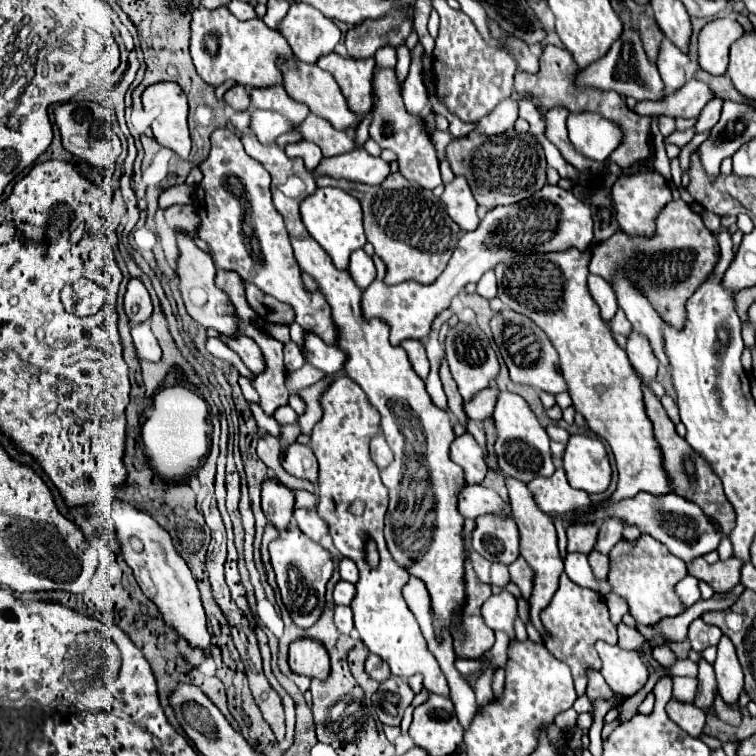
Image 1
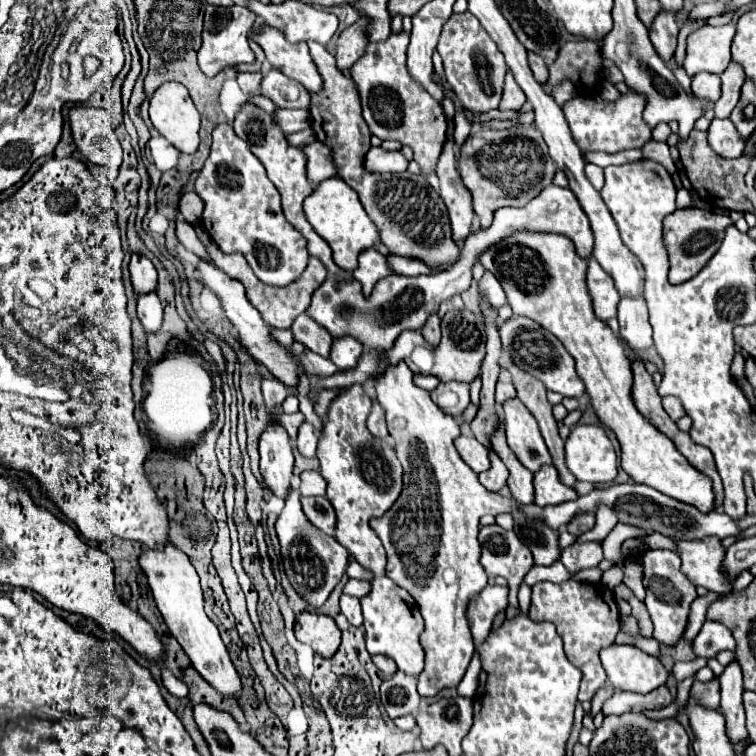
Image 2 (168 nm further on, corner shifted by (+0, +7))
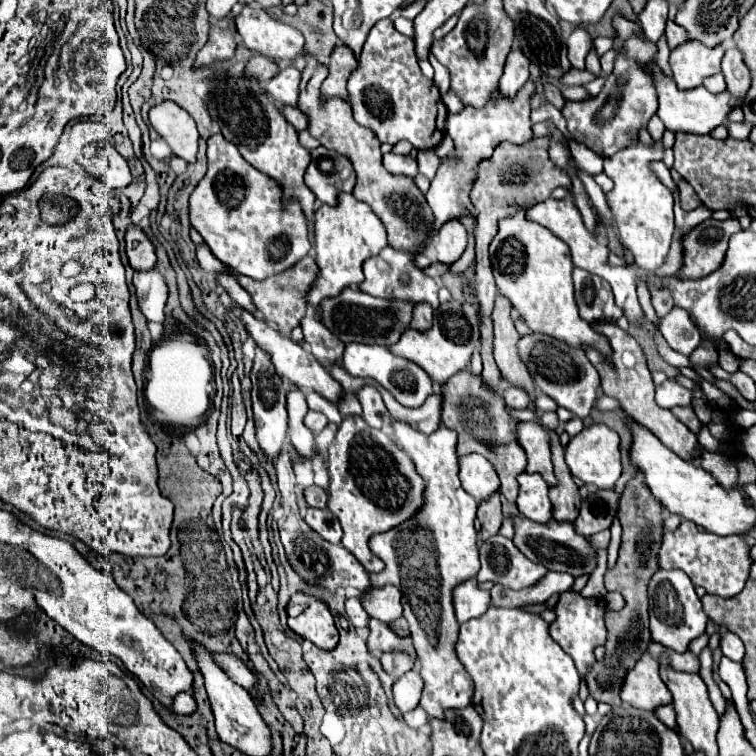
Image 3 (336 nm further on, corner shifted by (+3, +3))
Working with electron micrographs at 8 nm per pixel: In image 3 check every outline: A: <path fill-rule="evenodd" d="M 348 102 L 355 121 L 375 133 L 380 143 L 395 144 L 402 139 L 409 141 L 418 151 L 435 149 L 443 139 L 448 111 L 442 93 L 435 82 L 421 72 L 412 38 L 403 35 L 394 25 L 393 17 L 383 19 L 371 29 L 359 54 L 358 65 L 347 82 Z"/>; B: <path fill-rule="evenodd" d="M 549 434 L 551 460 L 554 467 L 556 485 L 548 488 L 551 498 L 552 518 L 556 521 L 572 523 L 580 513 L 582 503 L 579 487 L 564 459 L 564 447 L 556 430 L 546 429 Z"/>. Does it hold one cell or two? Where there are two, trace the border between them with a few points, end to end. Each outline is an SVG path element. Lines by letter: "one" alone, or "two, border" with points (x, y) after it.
A: one
B: one

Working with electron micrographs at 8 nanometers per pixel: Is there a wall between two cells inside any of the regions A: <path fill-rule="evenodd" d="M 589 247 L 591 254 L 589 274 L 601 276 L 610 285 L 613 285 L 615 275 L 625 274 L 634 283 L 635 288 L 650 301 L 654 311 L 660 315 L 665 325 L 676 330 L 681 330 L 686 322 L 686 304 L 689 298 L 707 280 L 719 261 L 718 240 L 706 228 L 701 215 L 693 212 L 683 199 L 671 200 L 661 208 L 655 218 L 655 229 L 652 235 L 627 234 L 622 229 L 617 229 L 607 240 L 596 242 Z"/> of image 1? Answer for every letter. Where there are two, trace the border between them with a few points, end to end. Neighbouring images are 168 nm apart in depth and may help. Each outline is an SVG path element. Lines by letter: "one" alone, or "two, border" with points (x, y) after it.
A: one

